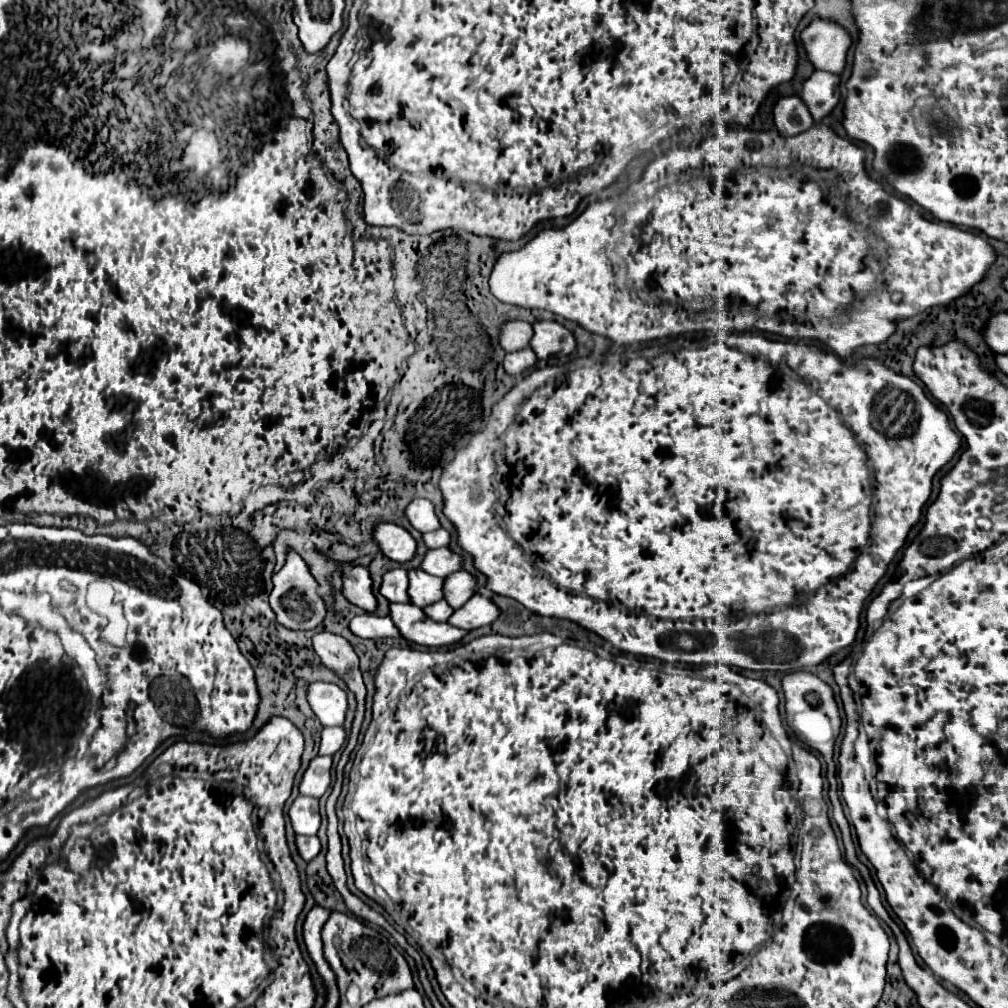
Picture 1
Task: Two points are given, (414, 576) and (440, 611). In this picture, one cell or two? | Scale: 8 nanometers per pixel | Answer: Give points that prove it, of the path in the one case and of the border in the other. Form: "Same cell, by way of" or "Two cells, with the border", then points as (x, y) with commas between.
Two cells, with the border (423, 609), (426, 606), (434, 604), (434, 602), (443, 599)

